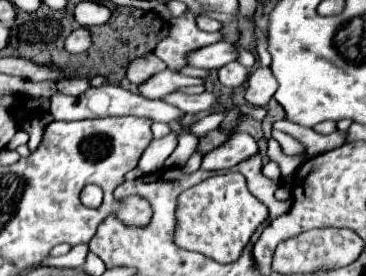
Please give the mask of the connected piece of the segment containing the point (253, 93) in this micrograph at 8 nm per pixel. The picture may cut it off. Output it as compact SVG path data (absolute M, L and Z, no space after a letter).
M257 68L247 82L247 92L245 92L245 100L257 106L265 106L273 94L277 90L277 80L271 72L271 68Z

